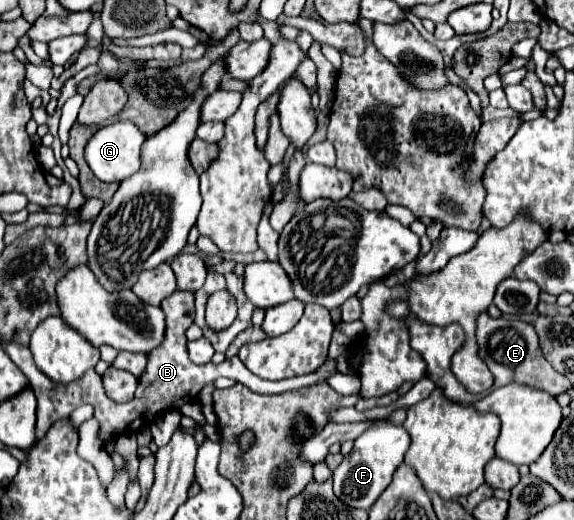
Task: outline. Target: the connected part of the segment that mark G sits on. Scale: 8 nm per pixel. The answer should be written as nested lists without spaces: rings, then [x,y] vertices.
[[[117,121],[113,125],[105,125],[101,127],[87,143],[85,147],[85,159],[91,167],[91,171],[95,173],[97,179],[107,181],[107,183],[119,183],[123,179],[127,179],[129,175],[133,175],[139,167],[141,167],[141,145],[145,143],[147,135],[141,133],[135,123],[129,121]]]

